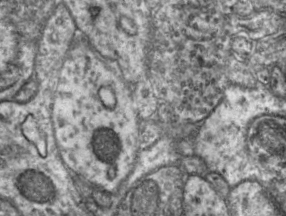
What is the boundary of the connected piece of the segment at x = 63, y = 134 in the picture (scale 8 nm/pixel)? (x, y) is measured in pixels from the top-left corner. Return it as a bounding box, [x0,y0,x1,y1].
[52,38,140,194]

